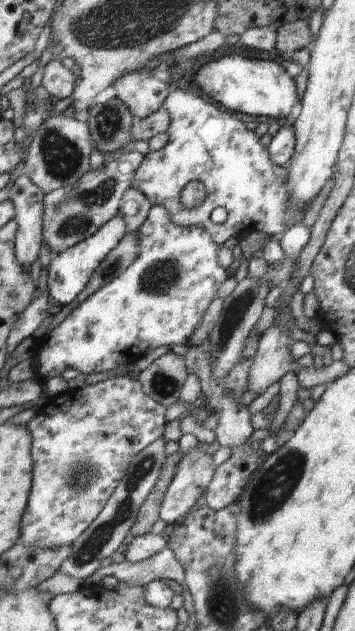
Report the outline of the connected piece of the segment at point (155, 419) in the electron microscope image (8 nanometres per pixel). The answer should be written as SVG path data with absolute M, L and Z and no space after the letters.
M108 378L82 390L68 390L50 398L26 424L34 434L34 490L22 522L22 542L36 548L60 548L76 544L78 538L98 520L110 498L124 480L130 464L164 430L164 408L146 394L138 378Z

